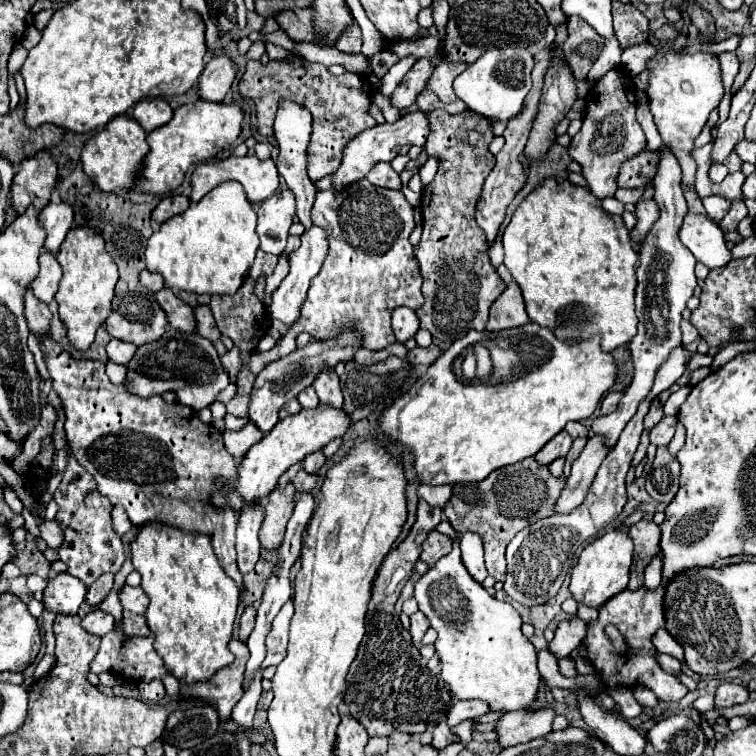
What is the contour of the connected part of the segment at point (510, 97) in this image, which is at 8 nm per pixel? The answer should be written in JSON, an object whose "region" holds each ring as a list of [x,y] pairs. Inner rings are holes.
{"region":[[[504,47],[504,49],[488,49],[484,57],[468,65],[464,73],[460,73],[454,81],[454,93],[466,103],[470,111],[490,119],[490,121],[510,121],[514,119],[524,105],[524,99],[532,87],[530,71],[534,67],[532,53],[524,47]]]}

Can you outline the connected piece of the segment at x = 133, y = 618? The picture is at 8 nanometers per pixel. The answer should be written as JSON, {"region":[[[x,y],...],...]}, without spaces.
{"region":[[[124,611],[122,627],[124,627],[126,635],[134,635],[134,637],[146,637],[146,635],[150,635],[150,629],[146,625],[144,615],[134,615],[132,611]]]}

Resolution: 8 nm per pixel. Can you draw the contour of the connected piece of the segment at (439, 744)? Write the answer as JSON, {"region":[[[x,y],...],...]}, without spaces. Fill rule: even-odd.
{"region":[[[442,721],[442,723],[432,731],[432,747],[440,751],[440,749],[448,747],[450,743],[462,743],[462,739],[460,739],[460,737],[454,737],[454,733],[450,731],[450,727]]]}

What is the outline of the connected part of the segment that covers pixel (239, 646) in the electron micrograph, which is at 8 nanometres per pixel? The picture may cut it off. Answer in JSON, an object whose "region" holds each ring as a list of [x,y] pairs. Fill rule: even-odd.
{"region":[[[232,639],[230,641],[230,651],[236,655],[234,663],[220,669],[212,681],[206,683],[194,683],[192,687],[184,687],[180,685],[180,693],[182,695],[198,695],[198,697],[210,697],[216,701],[218,705],[218,713],[221,721],[230,719],[232,707],[240,701],[240,697],[244,695],[244,669],[246,669],[246,661],[250,657],[248,647],[244,641],[240,639]]]}

